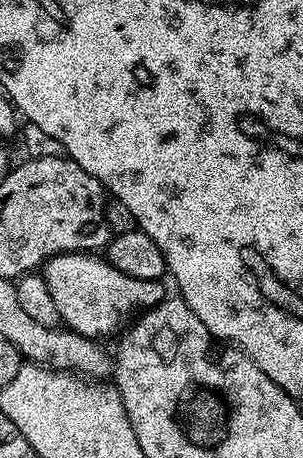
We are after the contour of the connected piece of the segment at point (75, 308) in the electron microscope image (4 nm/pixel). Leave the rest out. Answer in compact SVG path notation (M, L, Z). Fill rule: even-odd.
M62 252L59 256L52 256L46 264L42 265L41 275L49 286L49 294L53 294L53 302L57 302L60 321L71 331L92 338L104 338L103 336L115 331L118 333L136 314L156 308L169 296L169 292L162 288L164 285L160 281L129 278L129 274L121 274L121 270L117 270L102 255L90 252Z

